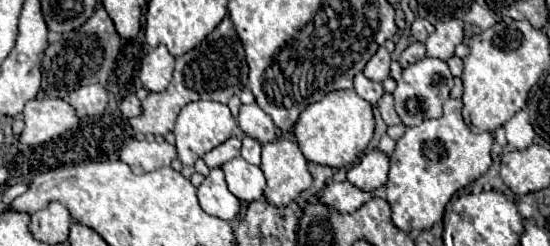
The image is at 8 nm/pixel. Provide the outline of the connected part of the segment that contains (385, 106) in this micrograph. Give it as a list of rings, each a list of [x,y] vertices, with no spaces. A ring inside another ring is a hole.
[[[385,94],[381,100],[379,100],[379,112],[381,112],[381,118],[385,120],[387,126],[393,126],[393,124],[399,124],[399,116],[395,112],[395,106],[393,106],[393,96],[391,94]]]

